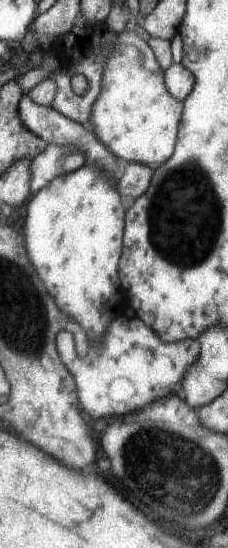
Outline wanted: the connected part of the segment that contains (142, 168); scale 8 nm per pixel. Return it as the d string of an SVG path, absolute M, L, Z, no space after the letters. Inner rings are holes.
M127 162L122 176L115 183L119 195L125 203L132 201L146 191L151 182L153 169L150 165Z

